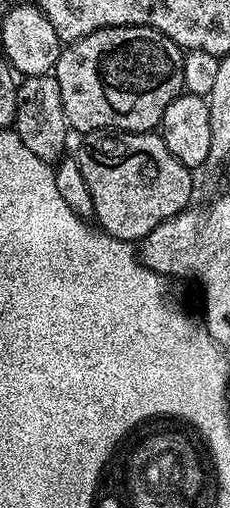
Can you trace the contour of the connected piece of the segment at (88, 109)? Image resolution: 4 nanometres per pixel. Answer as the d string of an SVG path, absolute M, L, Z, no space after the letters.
M100 27L95 33L91 33L82 39L76 39L74 43L68 44L62 50L57 59L55 74L59 81L59 97L63 97L63 113L65 120L74 132L88 133L91 131L108 131L112 129L117 133L128 133L131 131L153 131L160 128L163 113L167 113L167 105L175 101L175 97L185 91L183 85L183 61L186 52L171 37L159 33L154 27Z

